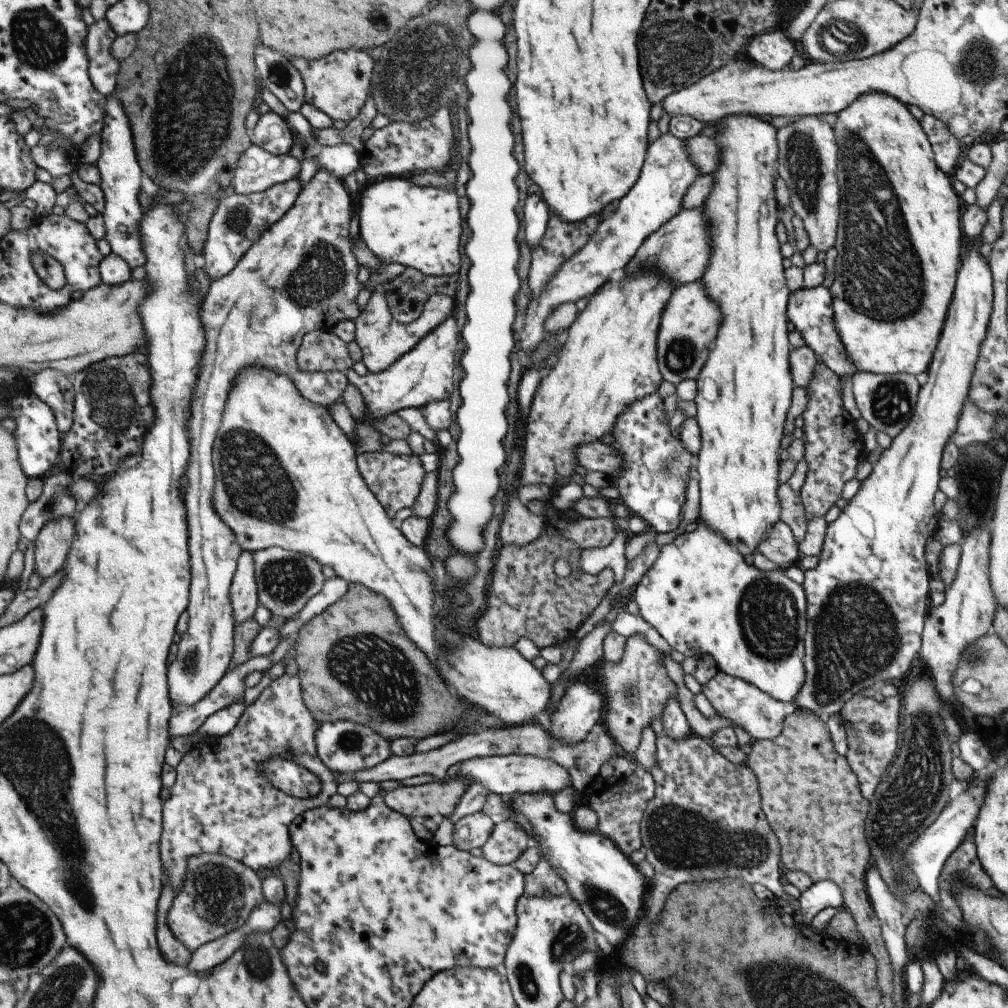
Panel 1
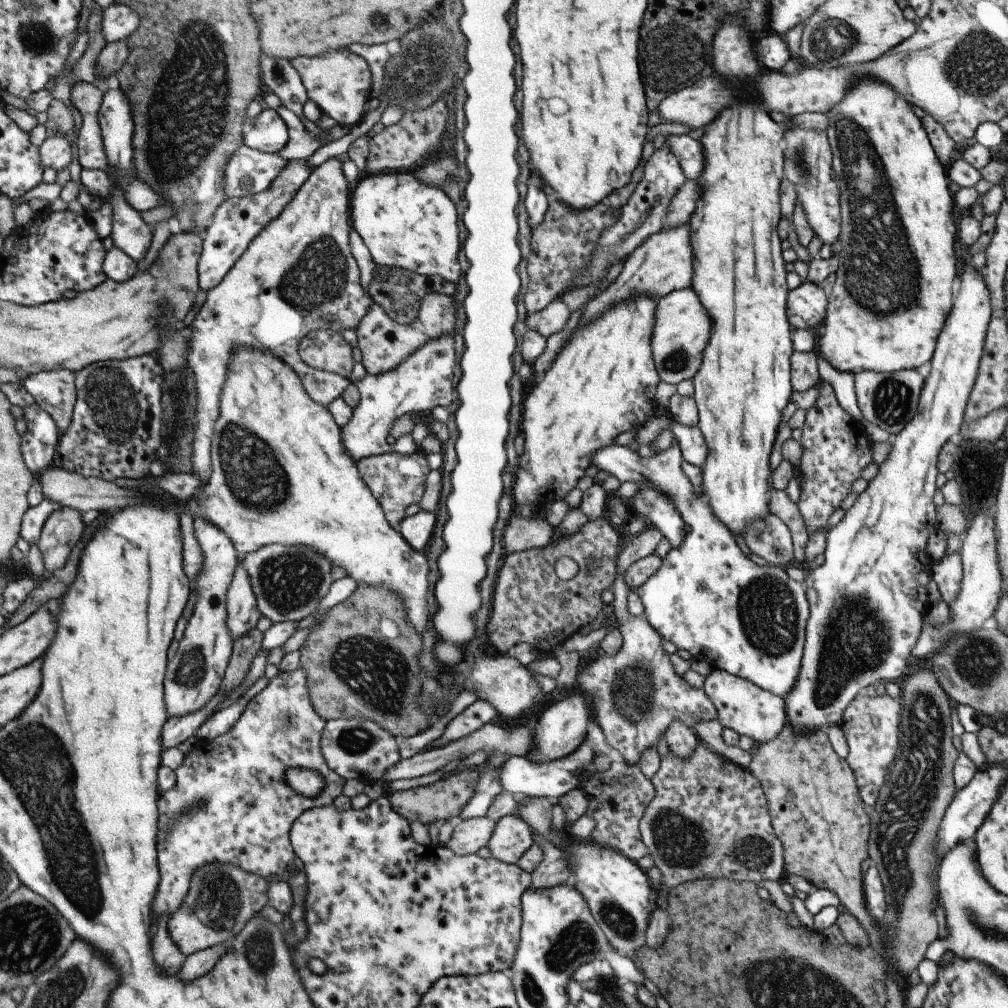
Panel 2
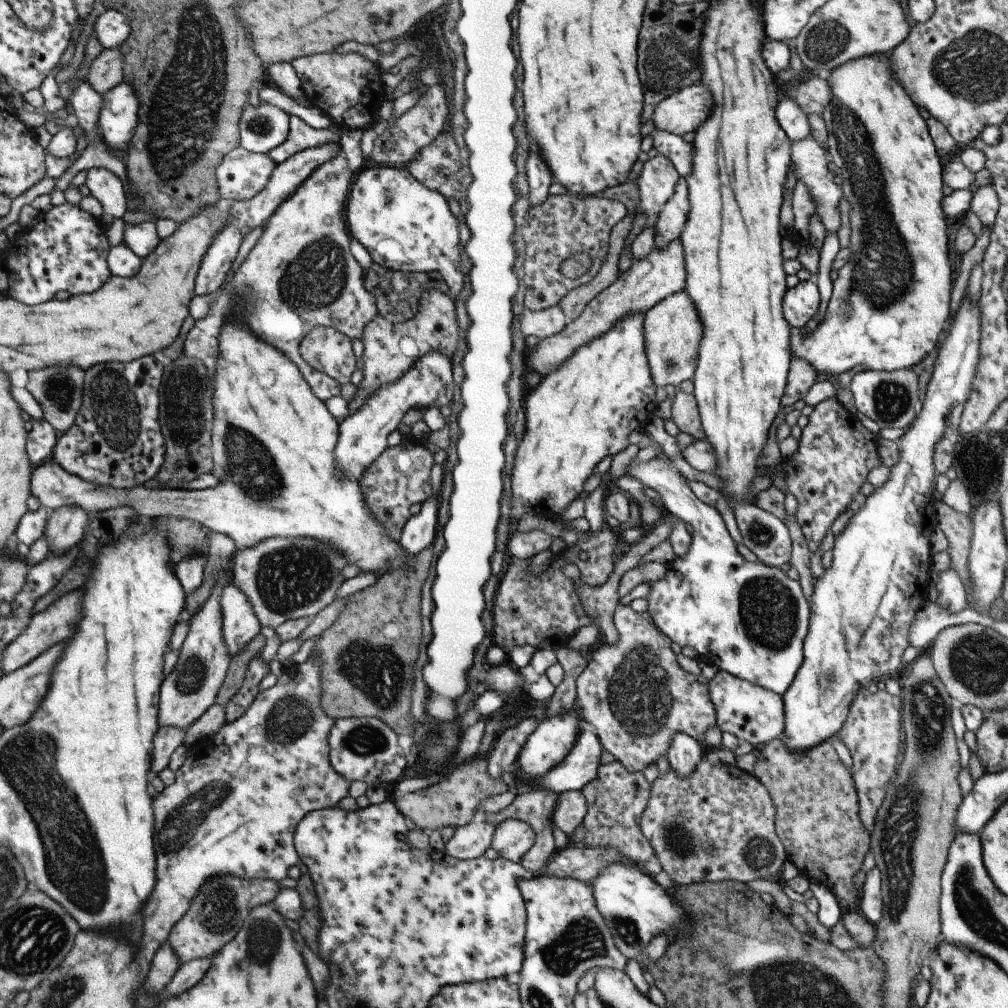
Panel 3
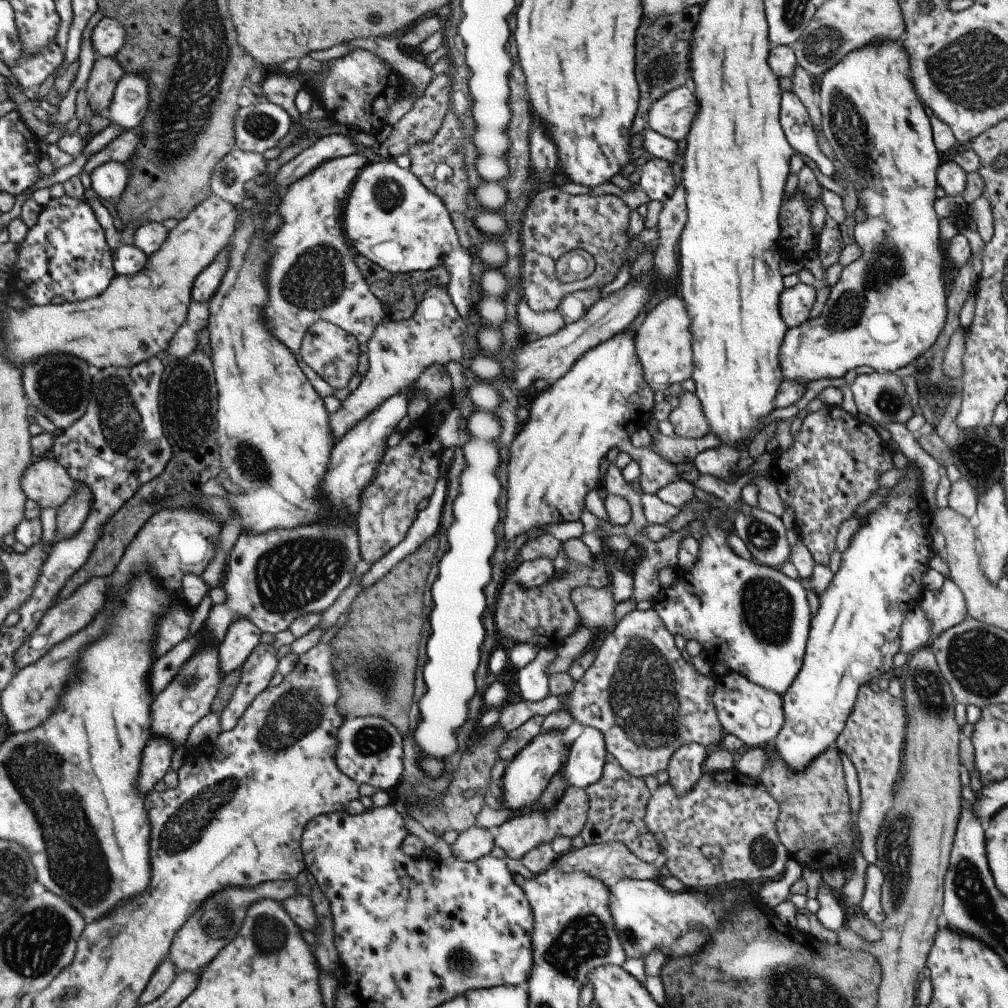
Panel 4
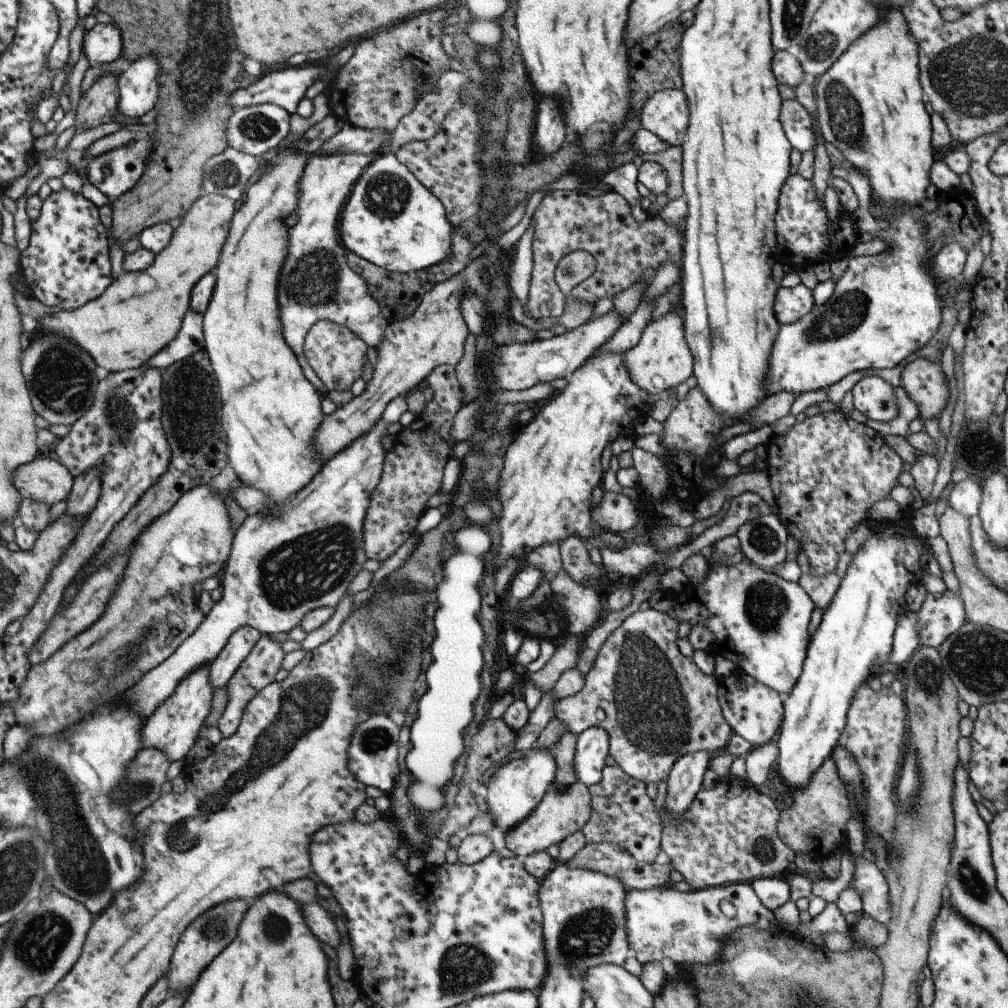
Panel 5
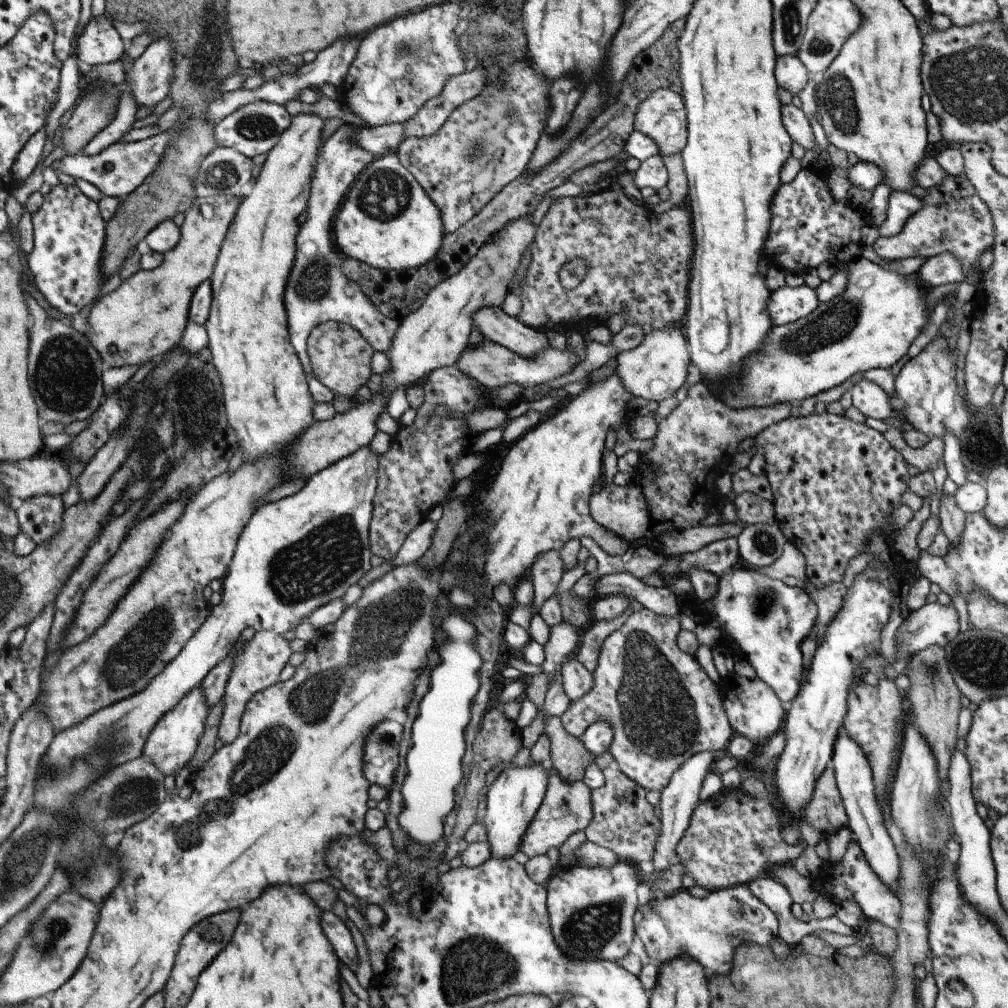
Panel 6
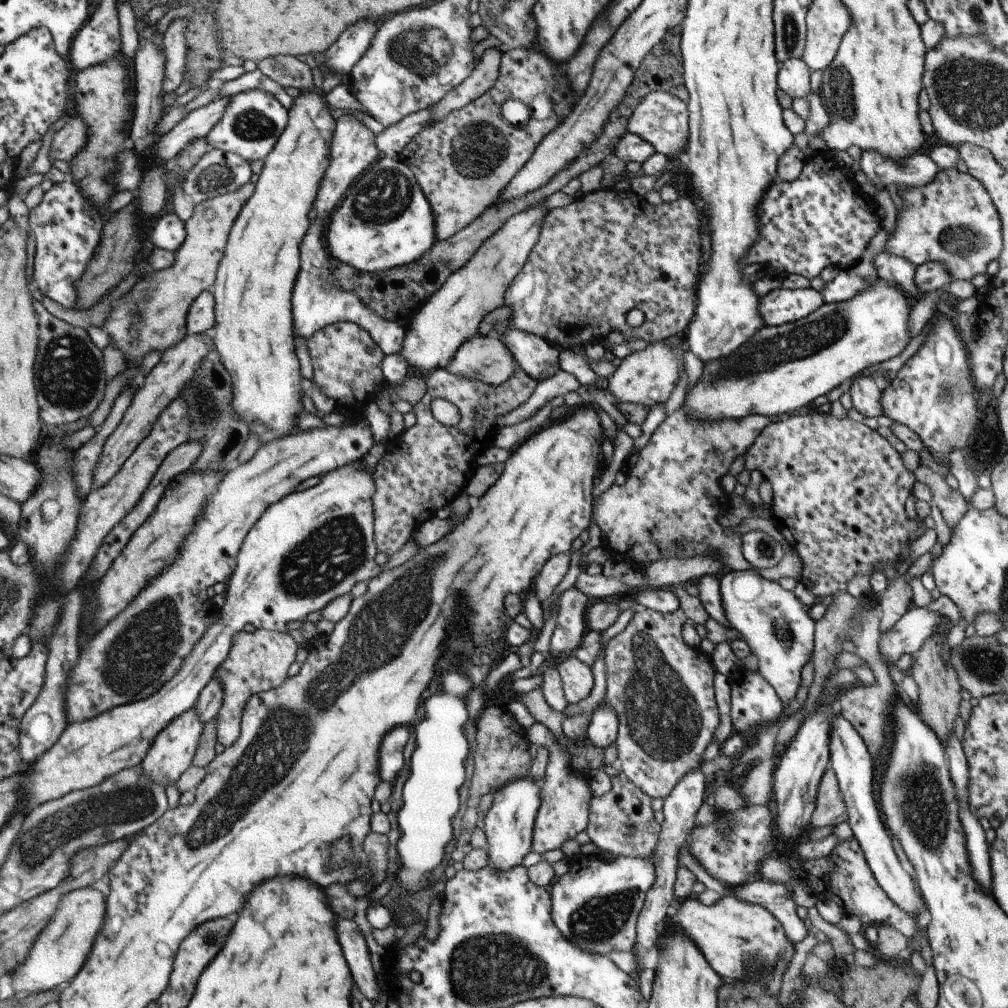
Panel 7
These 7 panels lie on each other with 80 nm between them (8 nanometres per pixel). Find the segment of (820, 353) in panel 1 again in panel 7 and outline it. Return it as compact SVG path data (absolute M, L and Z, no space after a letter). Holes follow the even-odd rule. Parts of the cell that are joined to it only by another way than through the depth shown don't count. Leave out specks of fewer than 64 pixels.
M778 287L758 300L757 310L765 326L795 322L811 314L824 303L821 293L811 287L793 290Z

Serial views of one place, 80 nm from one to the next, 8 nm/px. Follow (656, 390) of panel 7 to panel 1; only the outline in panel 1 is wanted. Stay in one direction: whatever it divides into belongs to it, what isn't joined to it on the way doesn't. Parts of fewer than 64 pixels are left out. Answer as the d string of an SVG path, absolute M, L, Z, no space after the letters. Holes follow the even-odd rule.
M699 282L685 283L675 288L668 298L657 327L656 363L662 380L676 385L682 380L695 381L697 378L701 366L705 364L707 348L719 326L719 310L715 304L711 304L711 300L707 300Z

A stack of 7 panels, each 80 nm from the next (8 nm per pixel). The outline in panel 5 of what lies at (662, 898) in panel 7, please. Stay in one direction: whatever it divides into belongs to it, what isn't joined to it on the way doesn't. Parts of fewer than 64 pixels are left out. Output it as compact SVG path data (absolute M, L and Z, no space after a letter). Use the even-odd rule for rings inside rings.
M699 750L679 756L667 776L667 791L665 792L665 810L673 820L683 816L693 800L693 796L701 789L703 775L708 770L709 754Z

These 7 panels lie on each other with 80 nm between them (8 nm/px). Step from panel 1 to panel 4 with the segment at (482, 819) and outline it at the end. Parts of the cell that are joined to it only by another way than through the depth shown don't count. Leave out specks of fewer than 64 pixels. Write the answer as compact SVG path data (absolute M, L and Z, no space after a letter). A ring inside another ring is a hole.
M467 828L459 832L455 842L450 845L451 856L461 861L474 862L493 850L493 840L487 829Z

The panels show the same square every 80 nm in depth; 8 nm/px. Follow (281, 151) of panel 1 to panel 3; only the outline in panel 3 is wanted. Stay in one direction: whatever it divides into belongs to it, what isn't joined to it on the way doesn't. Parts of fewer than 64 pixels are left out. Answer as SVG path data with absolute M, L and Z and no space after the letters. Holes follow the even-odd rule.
M271 104L246 106L238 124L238 147L253 153L267 153L280 146L288 134L287 116L283 110Z

